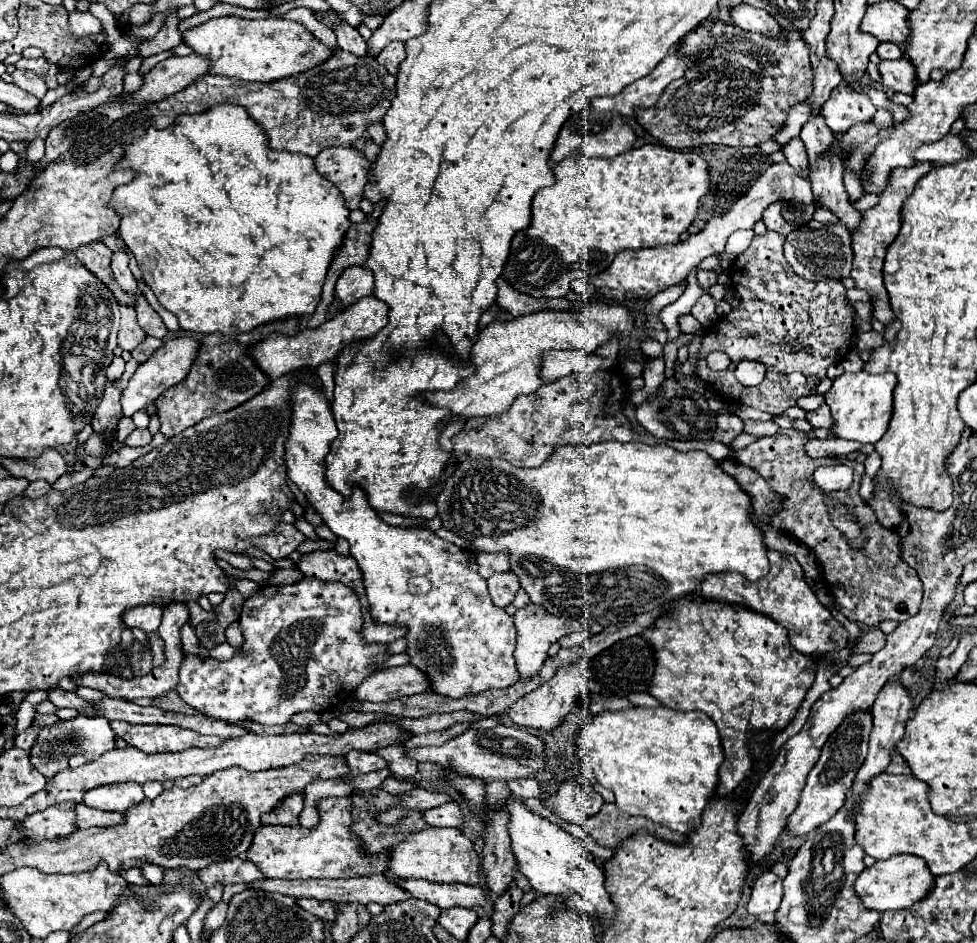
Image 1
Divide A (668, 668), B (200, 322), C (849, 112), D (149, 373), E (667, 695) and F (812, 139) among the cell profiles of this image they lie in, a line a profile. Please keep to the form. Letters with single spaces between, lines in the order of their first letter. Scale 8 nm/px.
A E
B
C
D
F

